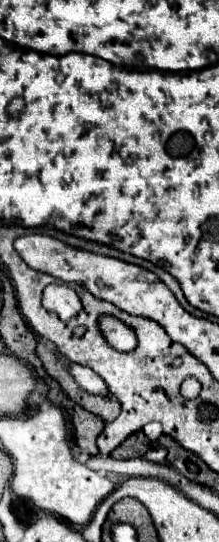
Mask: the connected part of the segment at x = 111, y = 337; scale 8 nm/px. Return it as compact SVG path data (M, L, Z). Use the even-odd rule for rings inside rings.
M102 315L100 317L100 331L104 333L106 341L118 351L132 351L136 345L134 331L128 325L124 325L122 321L118 321L116 317Z

